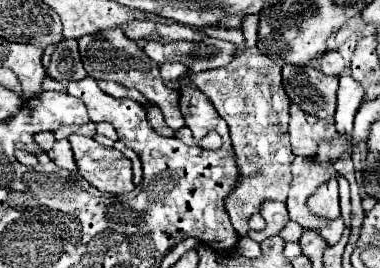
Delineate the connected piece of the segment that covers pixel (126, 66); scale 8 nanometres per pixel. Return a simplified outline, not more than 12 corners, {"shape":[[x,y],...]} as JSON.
{"shape":[[121,30],[79,38],[91,78],[139,90],[170,128],[185,126],[179,92]]}

